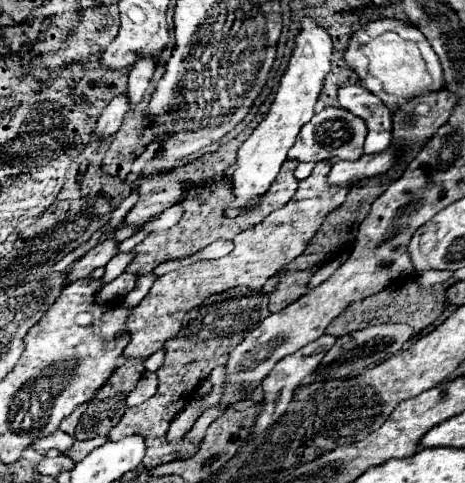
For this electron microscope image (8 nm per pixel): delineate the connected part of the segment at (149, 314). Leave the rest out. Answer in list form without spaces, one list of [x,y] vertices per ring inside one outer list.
[[[329,161],[317,163],[313,167],[313,173],[305,181],[299,181],[295,197],[283,209],[277,209],[263,223],[255,225],[249,231],[239,233],[233,239],[235,249],[227,257],[213,261],[199,261],[195,265],[181,267],[177,271],[159,277],[151,287],[151,291],[147,293],[147,297],[133,309],[131,317],[127,319],[131,339],[125,357],[147,359],[155,351],[159,351],[165,345],[165,341],[173,339],[175,333],[179,333],[183,315],[189,313],[193,307],[197,307],[203,299],[233,287],[261,289],[269,277],[277,275],[287,263],[299,257],[309,245],[311,237],[321,227],[325,215],[341,207],[349,193],[351,185],[331,185],[327,181],[329,171],[331,171]]]

